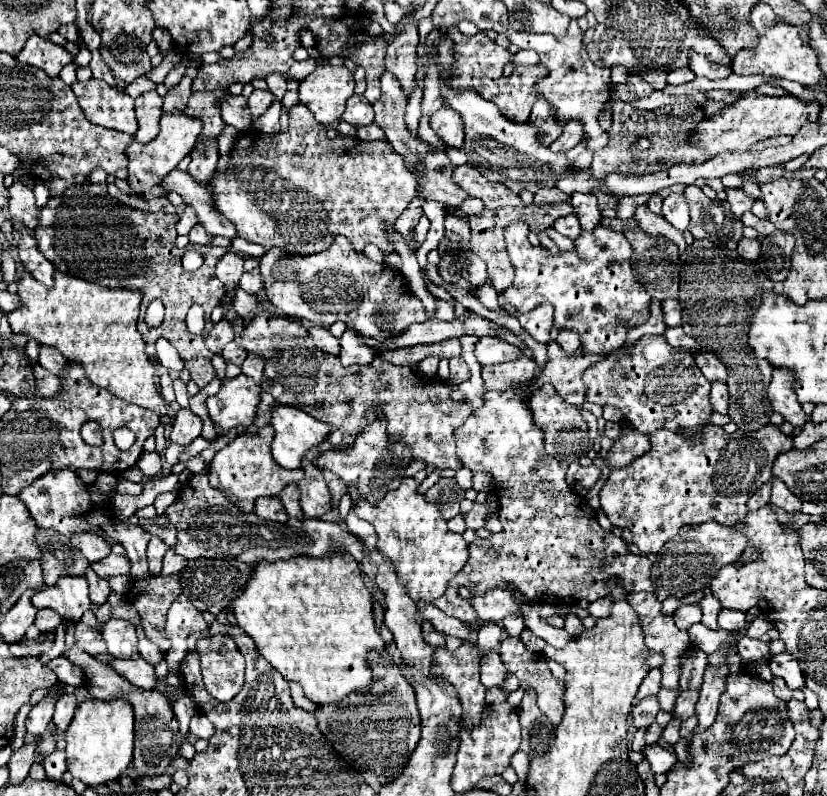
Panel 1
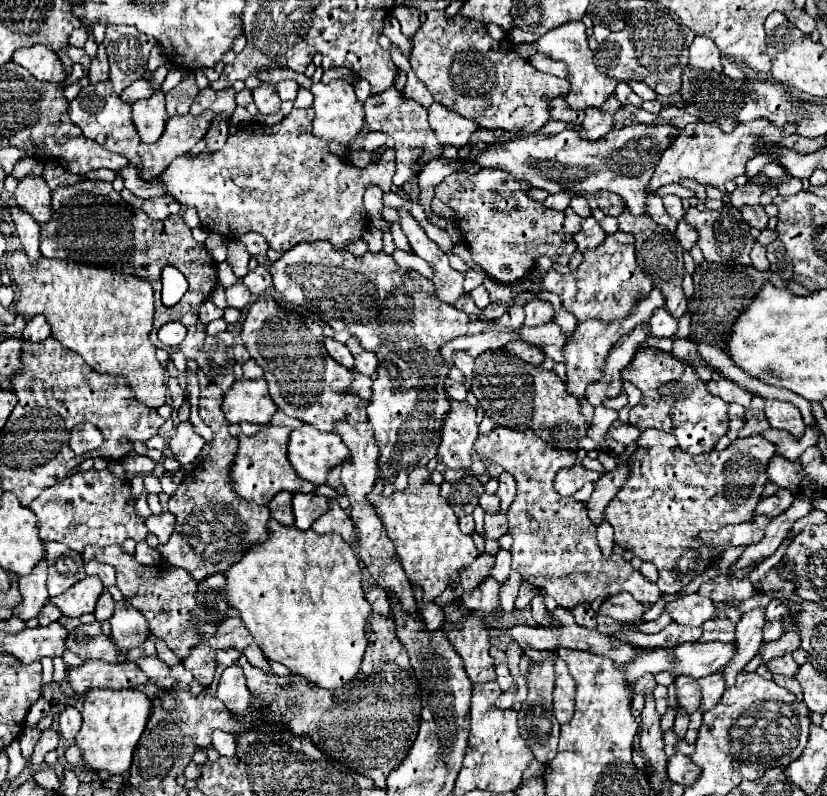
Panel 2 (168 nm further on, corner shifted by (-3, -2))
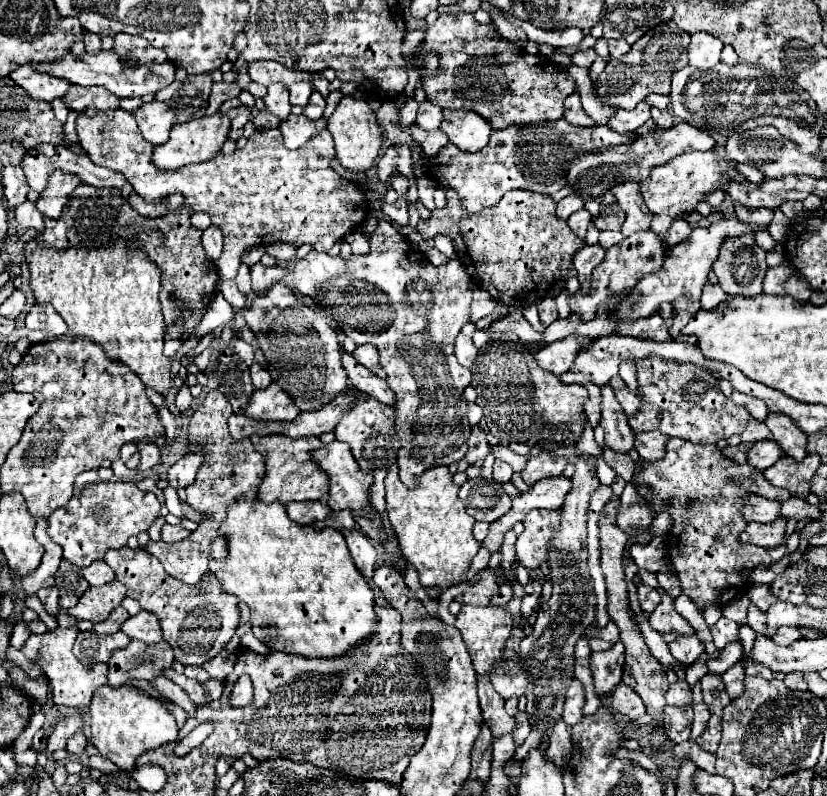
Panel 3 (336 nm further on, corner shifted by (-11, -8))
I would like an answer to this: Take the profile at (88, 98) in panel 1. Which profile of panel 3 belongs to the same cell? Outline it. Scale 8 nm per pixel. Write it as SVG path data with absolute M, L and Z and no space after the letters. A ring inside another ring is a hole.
M115 110L115 116L109 118L105 112L89 118L79 114L77 116L77 136L81 148L89 154L91 162L97 166L105 166L109 170L121 172L125 180L133 186L133 190L143 196L147 202L157 202L157 198L167 198L173 192L181 192L193 212L207 212L211 222L221 228L223 232L223 254L217 260L217 268L225 280L233 280L239 270L239 258L245 248L251 246L269 246L275 242L291 242L295 246L311 244L319 252L327 252L339 238L343 238L349 230L355 230L365 222L367 216L367 200L365 194L343 178L331 168L333 158L333 138L329 130L323 130L319 136L313 136L307 144L297 150L287 150L277 128L271 130L255 130L245 144L245 148L235 150L229 156L215 156L209 162L189 164L176 170L161 170L153 166L151 152L153 146L141 136L135 116L125 110Z

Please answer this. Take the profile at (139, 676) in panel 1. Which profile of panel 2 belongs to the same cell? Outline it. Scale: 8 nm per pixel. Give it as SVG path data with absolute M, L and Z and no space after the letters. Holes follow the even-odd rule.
M141 658L141 660L137 660L135 662L141 670L143 670L143 674L155 684L155 686L159 686L159 688L173 688L173 684L175 684L175 680L171 678L171 674L169 674L169 666L165 664L165 662L161 662L159 658Z

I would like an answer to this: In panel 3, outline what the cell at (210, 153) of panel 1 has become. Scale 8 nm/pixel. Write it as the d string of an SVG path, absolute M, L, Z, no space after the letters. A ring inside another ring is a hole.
M239 106L239 108L229 110L227 116L231 118L231 132L229 132L229 138L231 138L231 140L239 140L239 138L243 136L245 124L251 120L251 110L249 110L247 106Z

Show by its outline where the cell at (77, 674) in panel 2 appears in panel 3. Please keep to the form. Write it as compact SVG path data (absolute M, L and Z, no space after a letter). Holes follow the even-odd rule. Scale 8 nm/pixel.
M165 676L157 678L157 682L153 682L153 684L157 686L157 690L159 690L165 698L169 698L169 700L173 700L177 706L181 706L181 708L187 712L189 718L195 718L197 706L191 702L191 698L189 698L177 684L169 682L169 678L165 678Z

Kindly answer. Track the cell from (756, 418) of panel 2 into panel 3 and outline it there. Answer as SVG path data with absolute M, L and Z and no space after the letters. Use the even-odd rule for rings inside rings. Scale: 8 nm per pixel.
M739 444L739 446L727 446L721 450L721 454L729 460L733 460L735 464L743 464L745 460L745 450L749 448L749 444Z

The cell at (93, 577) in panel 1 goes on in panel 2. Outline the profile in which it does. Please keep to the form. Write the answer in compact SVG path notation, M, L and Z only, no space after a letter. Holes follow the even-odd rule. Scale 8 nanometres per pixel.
M105 590L103 594L101 594L101 598L97 600L97 608L95 608L95 618L99 620L99 622L105 622L105 620L109 620L109 616L113 616L113 608L115 608L115 600L113 600L113 596Z

